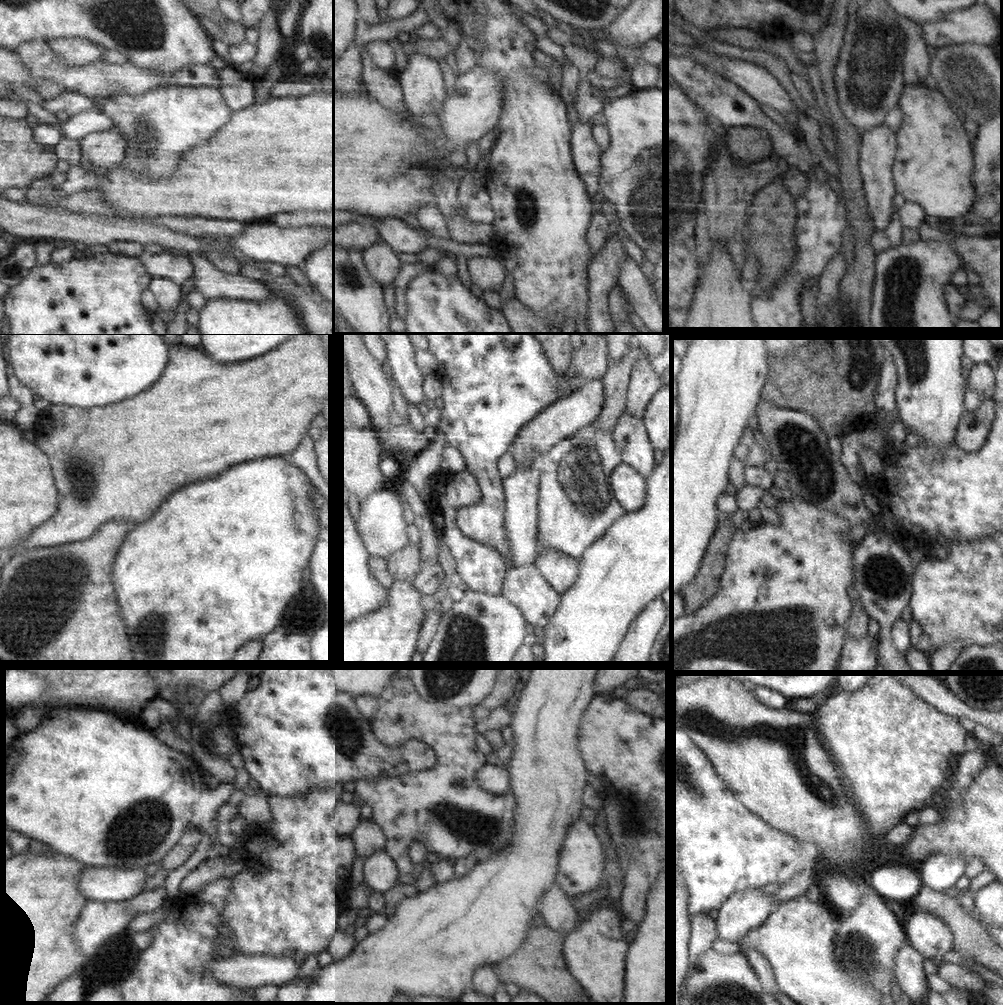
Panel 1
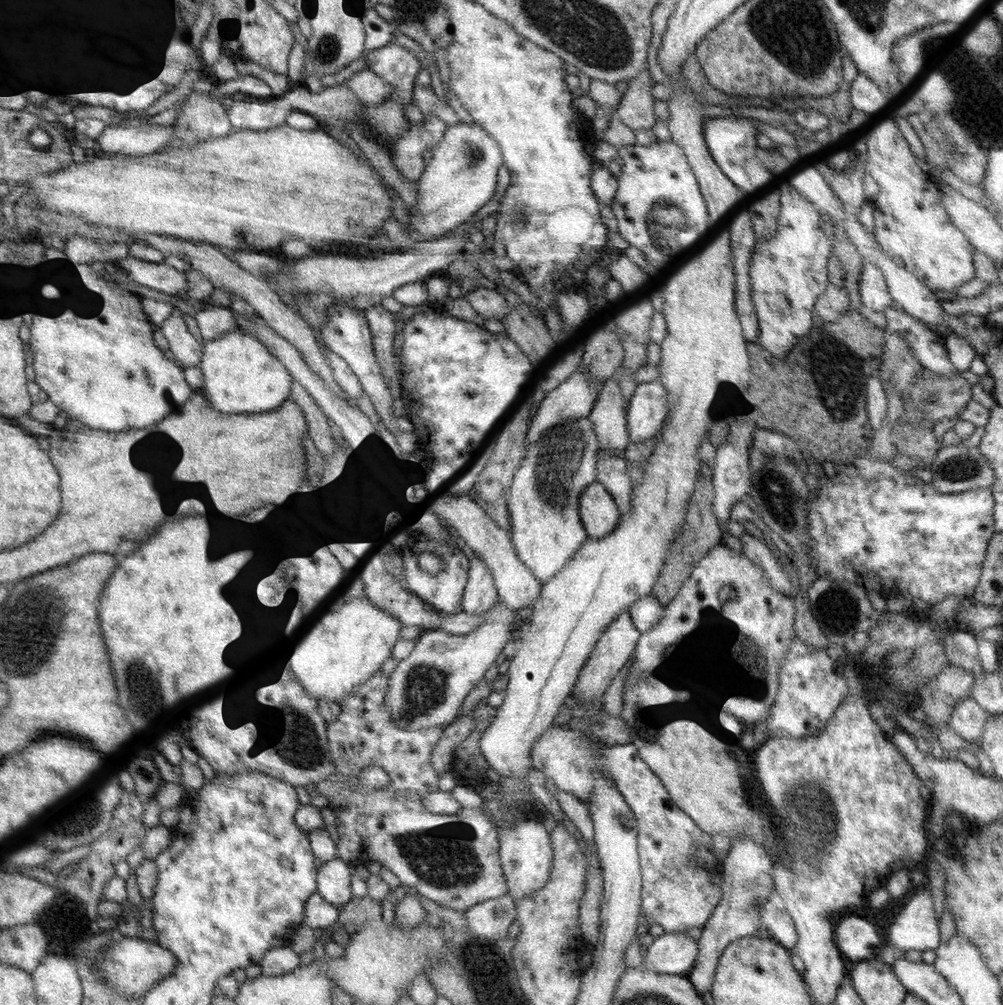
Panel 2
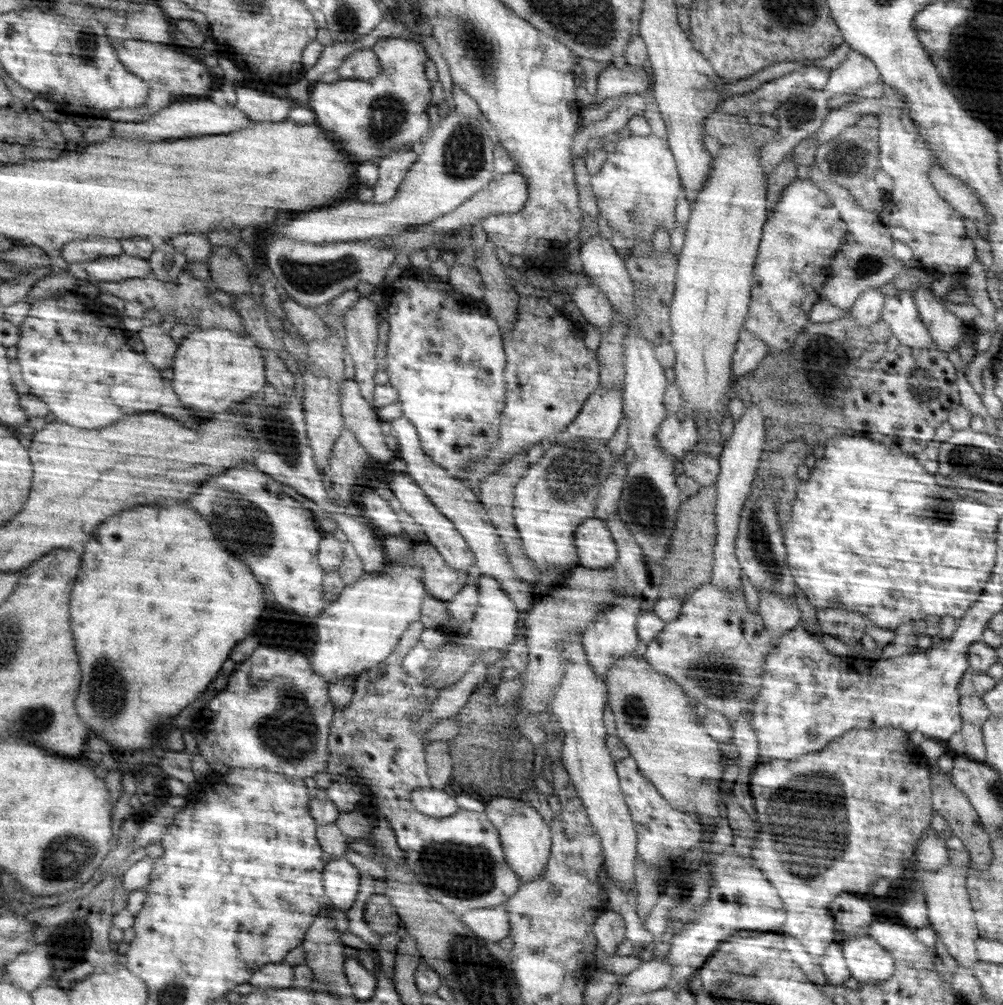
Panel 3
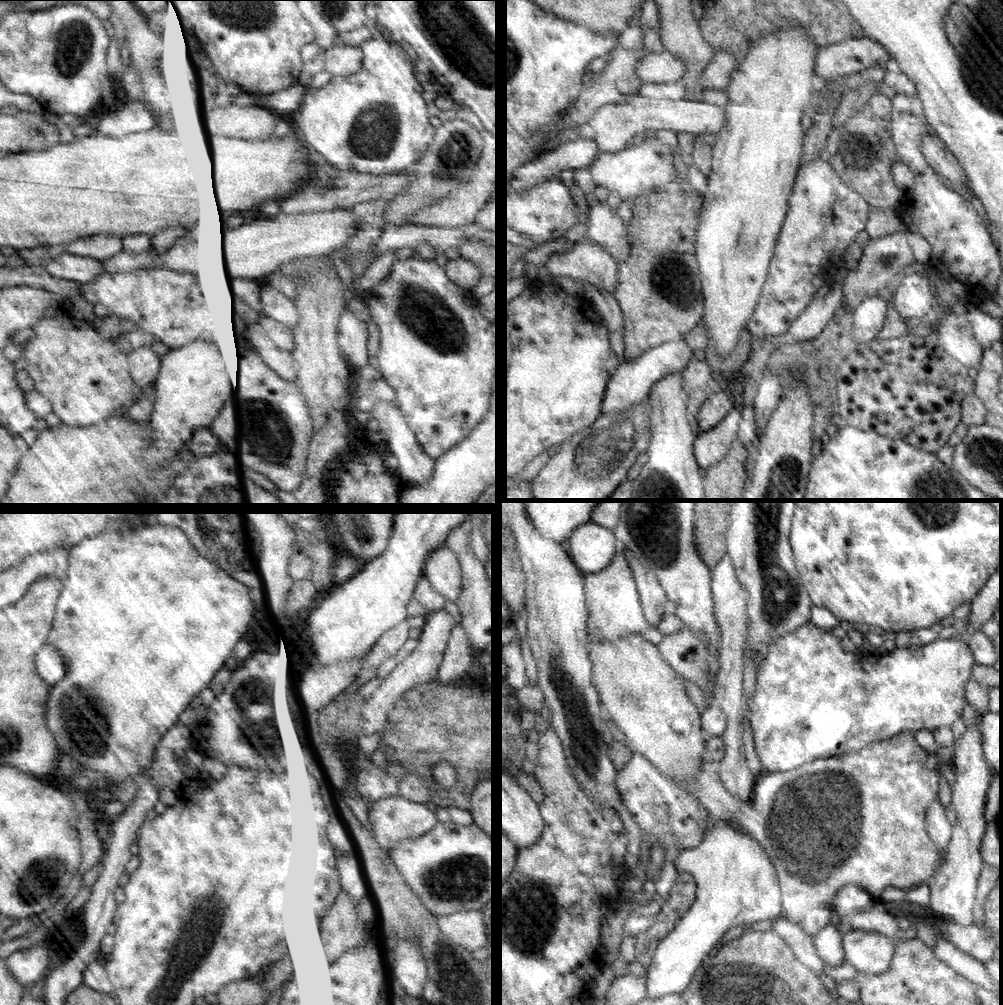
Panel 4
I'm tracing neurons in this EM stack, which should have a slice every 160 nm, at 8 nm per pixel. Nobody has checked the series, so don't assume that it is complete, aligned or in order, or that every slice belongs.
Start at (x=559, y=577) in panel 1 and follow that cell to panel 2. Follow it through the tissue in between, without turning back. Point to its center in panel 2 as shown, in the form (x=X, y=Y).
(x=516, y=586)

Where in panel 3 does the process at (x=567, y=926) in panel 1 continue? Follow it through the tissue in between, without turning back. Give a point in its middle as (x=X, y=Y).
(x=492, y=925)

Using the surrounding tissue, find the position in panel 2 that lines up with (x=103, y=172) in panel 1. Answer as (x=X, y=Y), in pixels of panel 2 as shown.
(x=112, y=176)

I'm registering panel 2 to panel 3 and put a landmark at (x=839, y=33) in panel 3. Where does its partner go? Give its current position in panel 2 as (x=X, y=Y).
(x=839, y=61)

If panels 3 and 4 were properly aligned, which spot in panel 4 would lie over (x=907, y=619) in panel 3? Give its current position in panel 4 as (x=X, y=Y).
(x=915, y=617)

